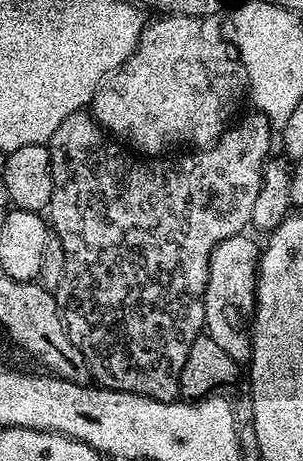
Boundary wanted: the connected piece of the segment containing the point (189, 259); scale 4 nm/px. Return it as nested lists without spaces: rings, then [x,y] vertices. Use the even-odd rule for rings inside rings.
[[[78,112],[67,116],[67,120],[63,120],[59,128],[55,128],[47,143],[51,156],[51,180],[53,181],[47,222],[52,233],[63,244],[65,253],[65,278],[57,285],[55,297],[67,336],[71,344],[75,344],[79,352],[83,352],[92,381],[96,385],[106,390],[135,392],[159,401],[178,401],[181,393],[183,364],[187,364],[187,352],[191,352],[191,344],[203,334],[209,257],[219,244],[223,244],[223,240],[242,233],[249,226],[251,208],[255,208],[255,200],[259,197],[261,173],[264,172],[265,163],[270,157],[269,133],[271,133],[269,121],[261,114],[250,112],[242,122],[234,121],[212,146],[198,149],[196,152],[182,153],[185,154],[182,158],[169,159],[169,156],[157,156],[152,160],[146,160],[130,152],[122,143],[110,140],[98,122],[93,119],[92,113]]]

